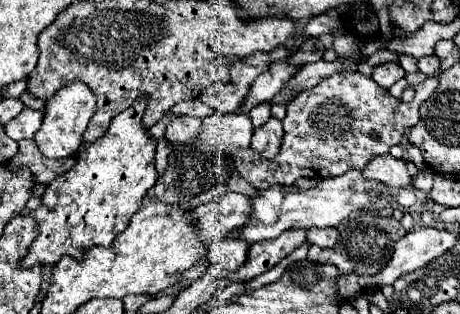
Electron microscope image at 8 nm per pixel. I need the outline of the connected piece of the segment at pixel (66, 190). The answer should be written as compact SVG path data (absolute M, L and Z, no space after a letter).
M139 96L137 108L129 106L123 114L115 116L107 132L77 154L79 158L71 172L63 172L47 186L43 206L31 212L39 226L39 236L29 246L29 254L23 260L25 268L31 268L35 262L57 264L63 256L81 258L83 248L73 246L69 240L69 230L77 224L91 230L91 246L109 246L115 236L129 226L131 216L141 208L141 198L159 178L155 170L157 140L141 120L147 102L147 96Z

